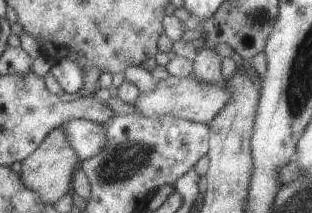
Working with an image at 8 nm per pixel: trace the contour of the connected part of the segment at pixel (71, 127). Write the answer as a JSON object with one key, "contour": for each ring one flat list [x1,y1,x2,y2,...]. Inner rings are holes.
{"contour":[[72,119,60,125,67,145,79,162,93,157,104,146,104,131,99,123]]}

